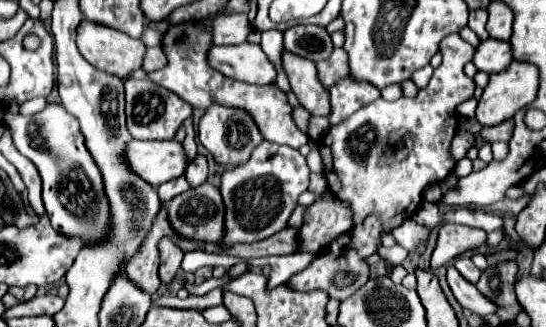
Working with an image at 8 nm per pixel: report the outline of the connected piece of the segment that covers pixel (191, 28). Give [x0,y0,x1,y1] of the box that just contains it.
[147,16,309,148]

